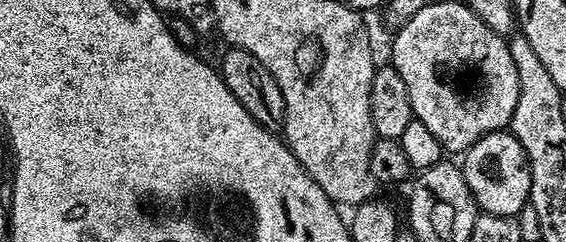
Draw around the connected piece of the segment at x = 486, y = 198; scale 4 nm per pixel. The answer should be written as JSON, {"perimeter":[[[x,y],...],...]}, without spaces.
{"perimeter":[[[510,130],[494,131],[478,139],[465,152],[462,159],[461,168],[465,182],[469,185],[469,189],[472,190],[472,195],[475,198],[478,210],[488,215],[518,216],[519,210],[531,198],[531,168],[527,162],[527,154],[521,145],[521,141],[517,141],[517,137],[511,134]]]}

